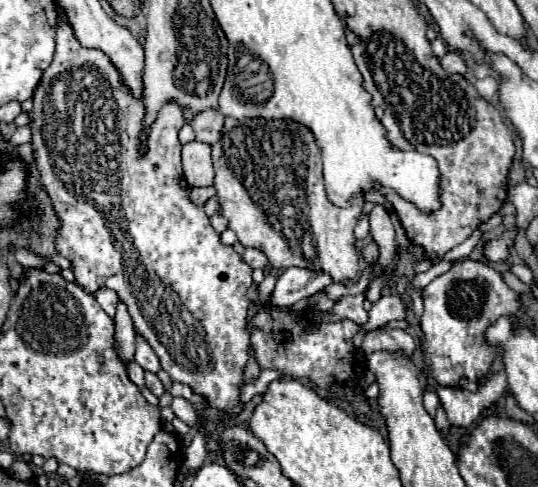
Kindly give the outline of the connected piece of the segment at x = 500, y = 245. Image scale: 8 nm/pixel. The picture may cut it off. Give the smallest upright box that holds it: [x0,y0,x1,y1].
[483,232,515,262]

